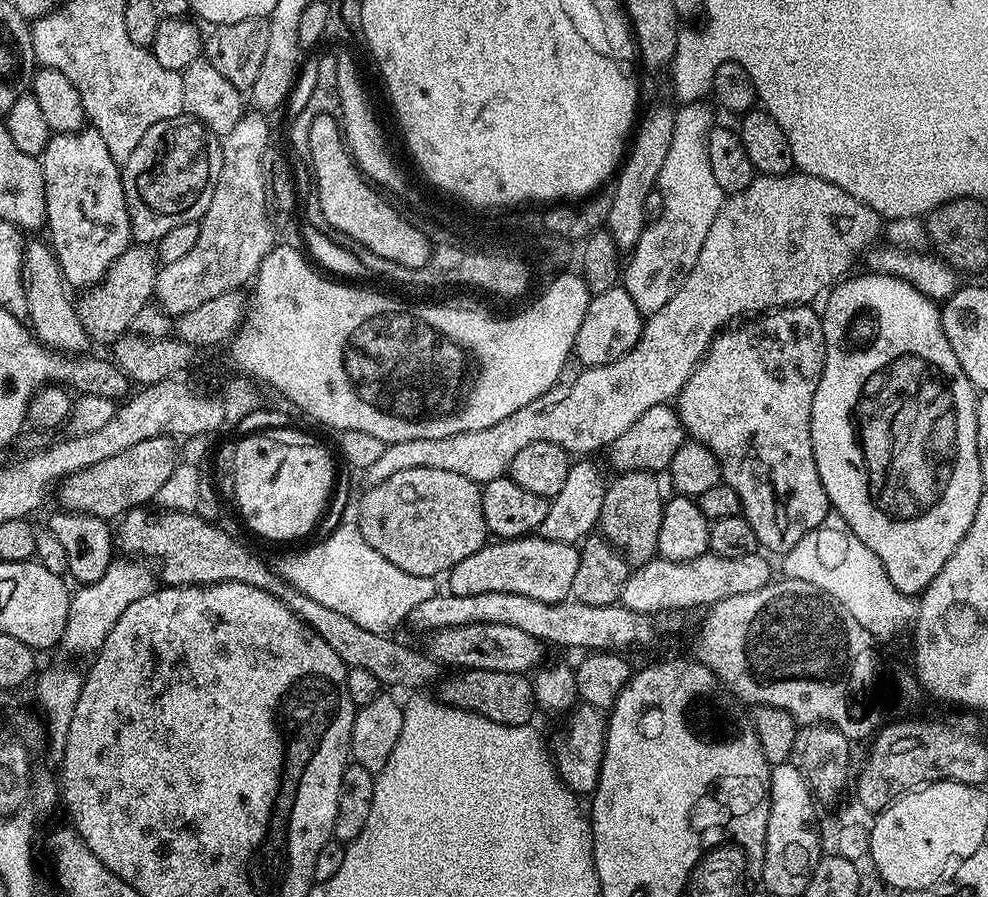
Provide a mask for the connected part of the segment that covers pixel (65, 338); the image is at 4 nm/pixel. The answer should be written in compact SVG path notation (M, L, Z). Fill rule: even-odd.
M43 239L32 240L23 245L22 282L28 307L27 321L36 339L45 347L65 354L85 353L90 345L88 332L81 324L77 305L68 297L69 285L64 282L56 253Z

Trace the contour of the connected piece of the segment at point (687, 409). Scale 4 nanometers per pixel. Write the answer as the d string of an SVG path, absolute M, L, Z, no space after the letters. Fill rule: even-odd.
M793 306L790 308L781 308L765 315L761 324L756 324L753 328L746 328L742 332L727 331L719 335L713 341L708 355L701 361L694 374L688 379L688 382L678 397L678 411L680 421L684 424L684 431L693 440L704 444L718 458L720 463L720 474L723 483L728 484L738 494L742 515L748 519L750 526L754 526L754 534L758 534L758 542L761 549L769 553L777 552L783 554L788 552L810 530L819 528L830 516L830 505L828 495L818 478L818 466L814 462L814 450L812 449L812 435L810 434L810 422L812 421L812 407L814 406L814 394L818 390L818 382L822 378L822 370L826 362L826 342L824 341L824 322L819 311L815 312L812 306Z

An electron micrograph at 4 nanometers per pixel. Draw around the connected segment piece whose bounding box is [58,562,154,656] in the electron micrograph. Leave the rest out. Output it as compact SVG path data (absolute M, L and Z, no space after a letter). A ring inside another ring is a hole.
M113 562L93 584L79 585L71 593L68 601L68 617L66 618L66 630L59 641L59 647L73 652L76 656L95 654L100 651L102 642L106 642L106 634L114 630L114 622L130 606L130 602L138 602L147 592L153 591L154 583L138 567L130 564ZM77 591L77 592L76 592Z

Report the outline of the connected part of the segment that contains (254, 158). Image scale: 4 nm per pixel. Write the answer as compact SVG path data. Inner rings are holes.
M248 110L244 117L222 138L222 174L218 174L218 186L214 186L214 198L210 198L210 206L200 217L200 233L198 242L183 256L179 262L163 265L156 273L155 299L161 308L173 318L179 318L187 311L195 310L204 302L226 294L228 291L243 289L244 283L255 277L262 266L266 254L274 247L272 231L274 225L268 215L266 206L266 186L264 185L264 165L269 155L268 139L272 136L272 128L263 111Z

